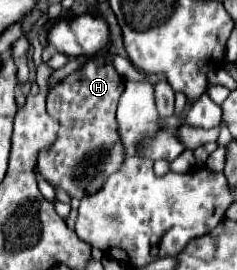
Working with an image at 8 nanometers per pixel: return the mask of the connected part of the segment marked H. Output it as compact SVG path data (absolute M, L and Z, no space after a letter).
M111 54L89 60L81 70L69 74L47 94L47 112L67 126L55 146L39 156L39 174L53 186L65 190L71 198L85 198L101 190L103 182L125 162L125 150L117 132L115 110L123 94L123 78L111 64Z

